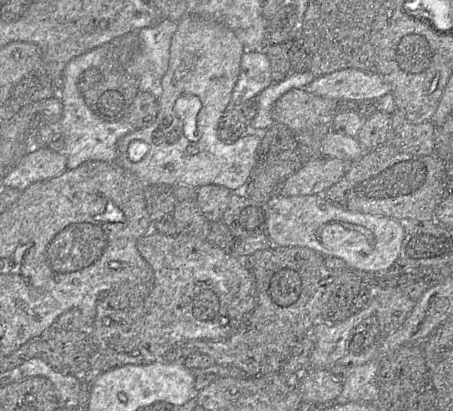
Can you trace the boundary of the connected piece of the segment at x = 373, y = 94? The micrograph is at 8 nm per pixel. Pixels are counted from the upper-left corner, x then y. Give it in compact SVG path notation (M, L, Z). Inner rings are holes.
M355 68L315 77L304 89L329 99L358 101L376 100L391 92L389 84L376 71Z

